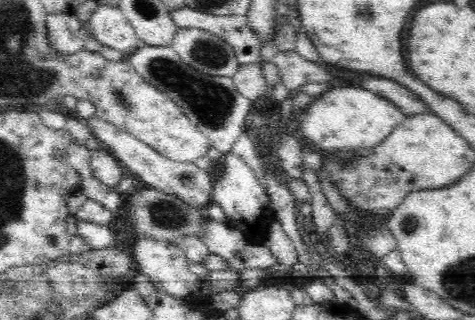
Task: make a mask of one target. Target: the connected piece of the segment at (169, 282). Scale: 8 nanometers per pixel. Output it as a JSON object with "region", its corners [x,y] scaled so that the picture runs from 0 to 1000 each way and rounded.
{"region":[[[282,738],[284,775],[278,791],[284,841],[307,856],[322,881],[326,906],[339,906],[358,925],[371,931],[394,931],[417,922],[421,900],[417,894],[421,869],[396,841],[396,813],[383,781],[383,769],[345,766],[333,756],[328,744],[314,738]]]}

